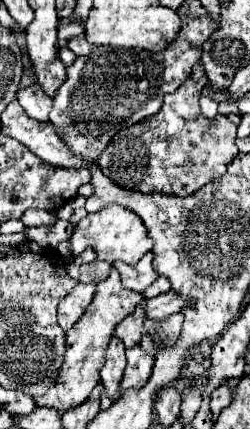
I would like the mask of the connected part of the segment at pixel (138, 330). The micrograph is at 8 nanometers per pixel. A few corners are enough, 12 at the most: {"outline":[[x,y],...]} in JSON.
{"outline":[[143,305],[115,329],[115,337],[123,339],[127,349],[141,339]]}

